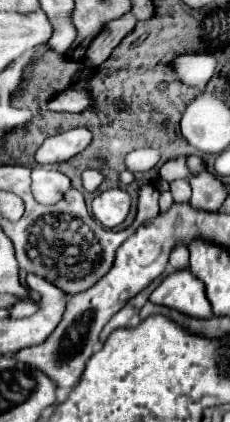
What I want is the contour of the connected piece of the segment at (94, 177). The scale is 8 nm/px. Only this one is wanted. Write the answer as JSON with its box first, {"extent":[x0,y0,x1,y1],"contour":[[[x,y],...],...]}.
{"extent":[82,169,103,191],"contour":[[[87,169],[82,173],[82,185],[87,191],[95,191],[103,180],[103,173],[99,169]]]}

